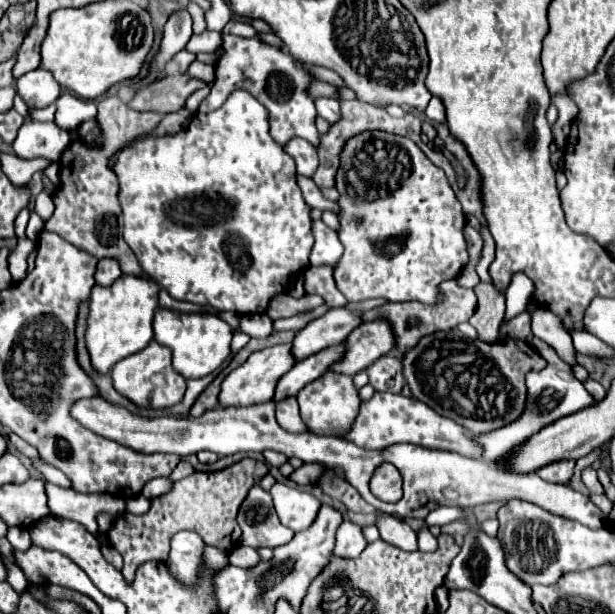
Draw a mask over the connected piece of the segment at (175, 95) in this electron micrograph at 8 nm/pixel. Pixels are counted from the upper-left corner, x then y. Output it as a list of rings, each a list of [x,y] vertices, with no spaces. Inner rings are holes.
[[[177,73],[159,79],[153,85],[141,87],[135,97],[129,101],[129,107],[135,111],[155,111],[155,113],[173,113],[183,109],[185,99],[205,87],[207,83],[195,79],[187,73]]]

